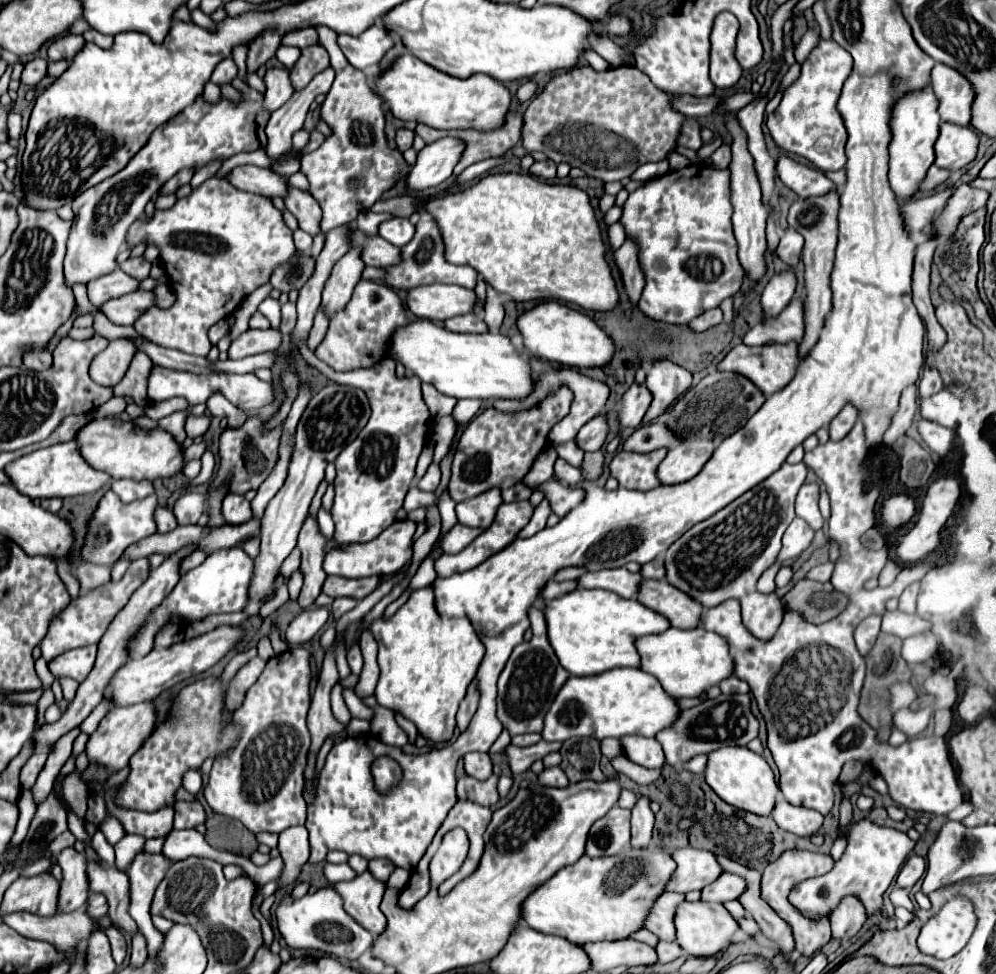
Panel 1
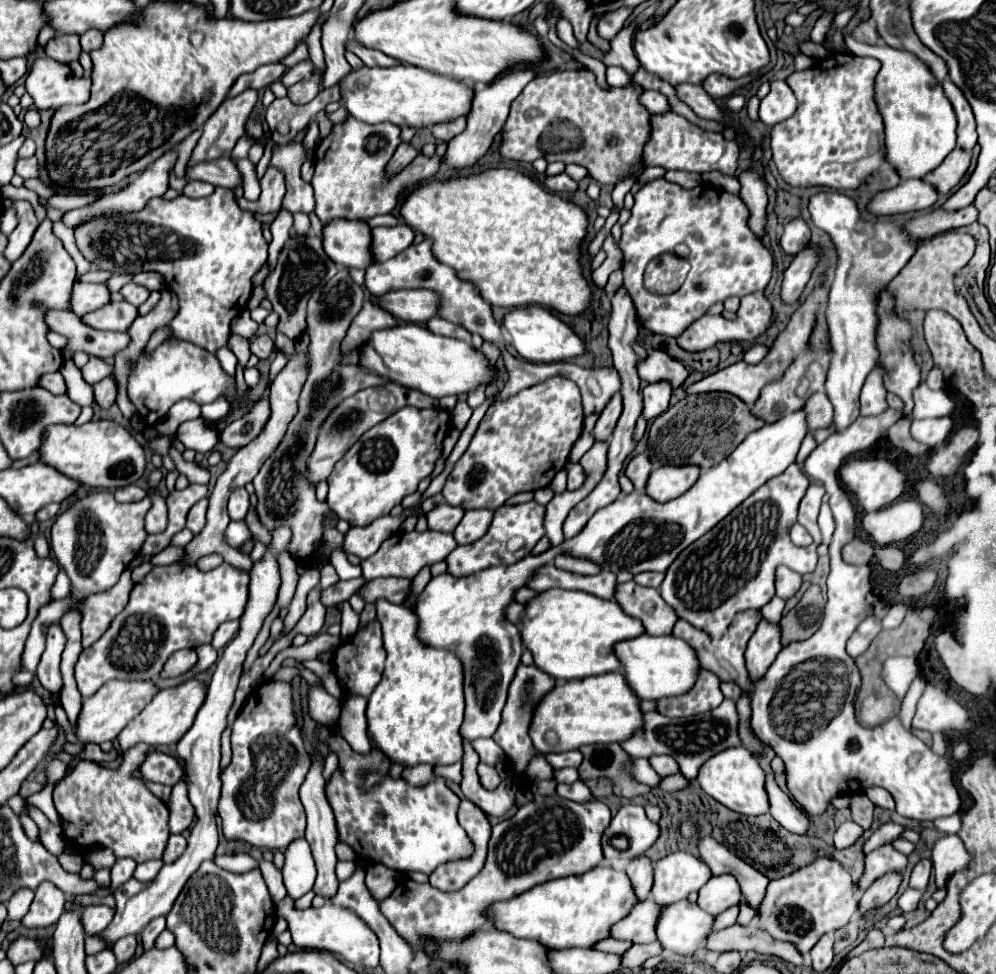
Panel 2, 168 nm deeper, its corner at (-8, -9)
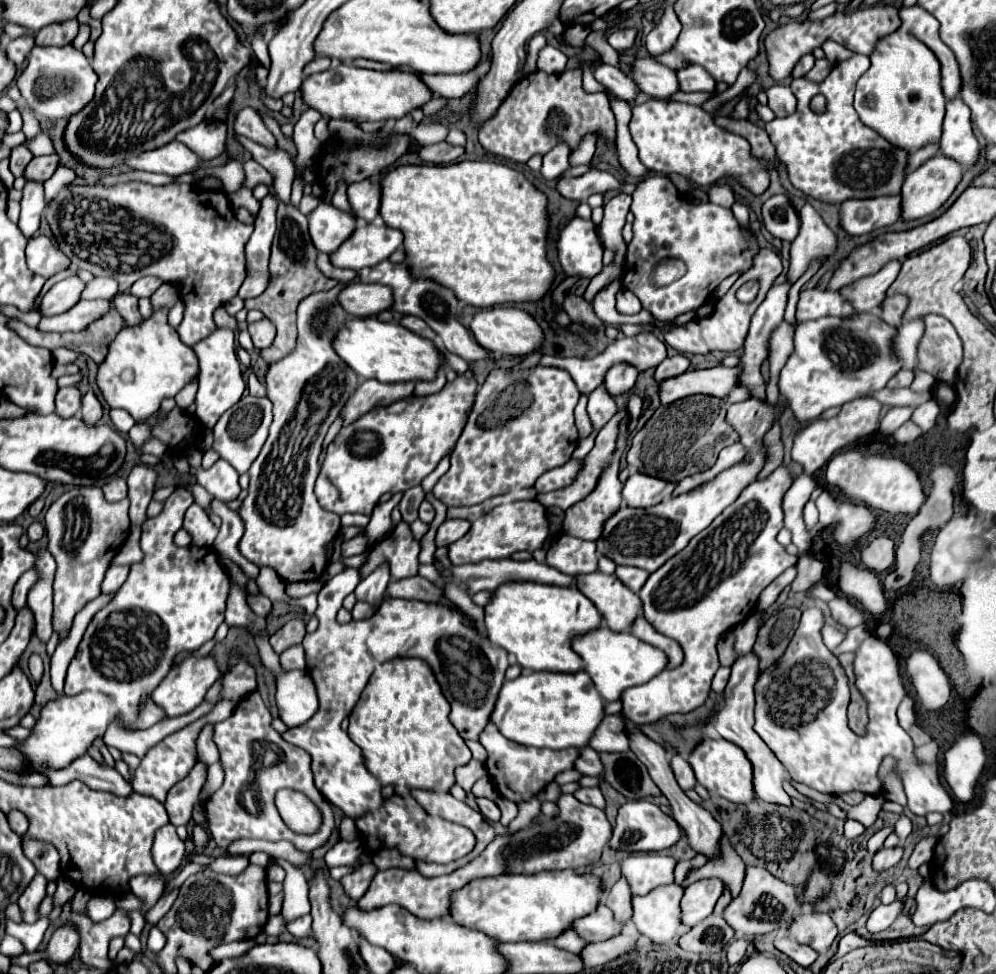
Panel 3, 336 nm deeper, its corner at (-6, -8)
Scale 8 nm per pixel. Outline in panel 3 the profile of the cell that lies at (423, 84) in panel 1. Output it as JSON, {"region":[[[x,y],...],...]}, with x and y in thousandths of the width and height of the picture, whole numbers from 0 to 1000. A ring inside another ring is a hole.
{"region":[[[339,65],[329,73],[309,77],[303,83],[303,104],[317,112],[321,118],[331,122],[351,122],[351,124],[382,124],[382,122],[402,122],[418,110],[424,110],[434,102],[432,91],[416,75],[408,73],[371,73],[359,71],[355,67]]]}

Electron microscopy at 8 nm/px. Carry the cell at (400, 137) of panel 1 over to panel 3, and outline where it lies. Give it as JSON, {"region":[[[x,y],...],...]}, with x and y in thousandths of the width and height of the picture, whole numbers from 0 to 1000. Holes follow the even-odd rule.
{"region":[[[373,182],[365,188],[353,188],[349,192],[349,208],[353,213],[353,221],[365,229],[373,229],[382,215],[380,184],[382,182]]]}

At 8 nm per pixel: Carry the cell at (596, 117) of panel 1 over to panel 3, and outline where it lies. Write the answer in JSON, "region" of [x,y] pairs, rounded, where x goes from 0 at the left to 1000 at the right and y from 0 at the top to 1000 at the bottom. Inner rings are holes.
{"region":[[[536,73],[522,81],[500,110],[498,118],[482,128],[480,145],[490,157],[528,167],[534,159],[552,155],[562,143],[570,143],[574,153],[578,153],[588,137],[606,139],[608,145],[618,143],[618,122],[610,100],[606,95],[588,95],[584,91],[582,73],[566,73],[562,77]]]}

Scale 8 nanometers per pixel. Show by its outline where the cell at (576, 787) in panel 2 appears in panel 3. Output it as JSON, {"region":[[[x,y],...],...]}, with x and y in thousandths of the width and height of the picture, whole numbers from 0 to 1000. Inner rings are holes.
{"region":[[[584,808],[584,810],[580,810],[576,816],[578,816],[578,820],[584,822],[584,824],[596,826],[596,829],[600,829],[600,831],[606,831],[606,829],[608,829],[608,820],[606,820],[606,816],[604,816],[604,812],[602,812],[600,808],[596,808],[596,810]]]}

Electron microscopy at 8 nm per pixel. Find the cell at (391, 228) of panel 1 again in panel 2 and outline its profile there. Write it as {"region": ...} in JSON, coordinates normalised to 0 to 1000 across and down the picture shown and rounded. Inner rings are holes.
{"region":[[[406,228],[398,230],[394,234],[388,234],[388,232],[373,234],[373,238],[376,238],[378,269],[392,267],[394,263],[402,261],[416,248],[416,236]]]}

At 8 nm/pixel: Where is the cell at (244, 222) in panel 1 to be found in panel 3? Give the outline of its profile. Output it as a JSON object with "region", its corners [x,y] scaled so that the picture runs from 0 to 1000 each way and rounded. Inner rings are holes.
{"region":[[[127,186],[118,190],[72,188],[62,192],[62,196],[48,208],[46,227],[58,247],[60,258],[70,266],[72,272],[86,276],[92,282],[116,286],[120,301],[129,299],[147,282],[155,282],[165,291],[179,291],[181,307],[187,311],[187,319],[177,340],[187,354],[195,354],[217,340],[213,321],[237,305],[243,289],[247,286],[245,252],[249,249],[255,233],[245,231],[235,223],[233,213],[227,208],[227,200],[221,196],[195,196],[189,188],[163,192],[143,186]]]}

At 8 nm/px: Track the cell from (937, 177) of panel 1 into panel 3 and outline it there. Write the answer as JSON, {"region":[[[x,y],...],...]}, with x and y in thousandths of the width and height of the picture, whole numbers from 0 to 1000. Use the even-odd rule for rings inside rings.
{"region":[[[904,200],[880,204],[855,204],[843,210],[843,231],[853,241],[867,241],[892,233],[904,225]]]}

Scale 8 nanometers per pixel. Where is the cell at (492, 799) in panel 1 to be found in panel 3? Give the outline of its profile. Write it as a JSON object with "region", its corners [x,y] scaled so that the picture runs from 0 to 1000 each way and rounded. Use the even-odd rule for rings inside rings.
{"region":[[[478,820],[480,822],[480,829],[484,833],[484,837],[492,843],[502,843],[502,831],[496,822],[490,822],[490,820]]]}

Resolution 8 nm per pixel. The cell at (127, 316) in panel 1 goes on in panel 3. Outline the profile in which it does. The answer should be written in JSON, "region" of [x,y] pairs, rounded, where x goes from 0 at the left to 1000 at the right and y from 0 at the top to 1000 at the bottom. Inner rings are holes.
{"region":[[[80,309],[72,317],[54,323],[54,325],[42,325],[38,332],[38,340],[56,340],[56,342],[66,342],[66,340],[82,340],[88,332],[94,328],[102,325],[110,317],[110,309]]]}

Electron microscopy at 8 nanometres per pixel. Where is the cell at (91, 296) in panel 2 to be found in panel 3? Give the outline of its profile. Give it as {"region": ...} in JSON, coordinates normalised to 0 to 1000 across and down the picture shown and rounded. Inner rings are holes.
{"region":[[[68,284],[68,286],[62,286],[62,289],[54,291],[44,301],[44,305],[40,307],[38,321],[42,325],[50,325],[50,323],[68,319],[70,315],[74,315],[80,309],[82,297],[84,297],[84,291],[80,286],[76,286],[76,284]]]}

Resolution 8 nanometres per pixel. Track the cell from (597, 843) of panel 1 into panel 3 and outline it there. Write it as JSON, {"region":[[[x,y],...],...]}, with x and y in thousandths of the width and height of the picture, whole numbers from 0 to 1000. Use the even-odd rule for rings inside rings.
{"region":[[[641,820],[641,822],[631,822],[622,829],[620,839],[618,839],[618,849],[616,849],[616,857],[612,861],[612,870],[614,872],[624,872],[631,876],[639,876],[639,874],[667,874],[677,870],[683,861],[687,859],[687,851],[669,835],[665,835],[665,831],[653,822]]]}

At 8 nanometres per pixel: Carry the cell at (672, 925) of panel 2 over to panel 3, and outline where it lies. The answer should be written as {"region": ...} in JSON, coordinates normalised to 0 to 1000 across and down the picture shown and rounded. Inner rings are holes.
{"region":[[[679,907],[659,911],[651,919],[635,919],[635,935],[637,935],[635,948],[655,968],[675,966],[683,950],[683,923],[685,923],[685,911]]]}

